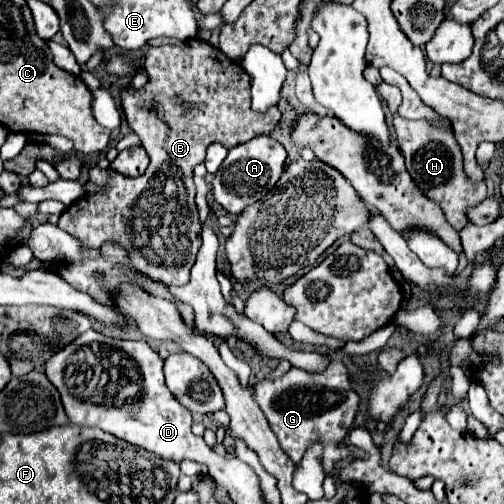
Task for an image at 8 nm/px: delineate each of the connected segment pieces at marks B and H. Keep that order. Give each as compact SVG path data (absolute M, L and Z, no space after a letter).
M191 38L183 46L150 47L145 54L143 66L149 76L149 82L143 88L123 88L123 94L127 96L121 96L121 106L129 128L141 138L151 158L151 164L147 166L145 174L137 178L129 178L111 168L103 170L99 166L93 166L89 170L89 178L99 186L107 186L107 190L77 200L61 214L57 226L67 234L73 234L81 242L81 246L99 248L107 240L119 242L129 250L135 270L157 282L169 286L183 286L185 282L189 282L189 270L201 246L201 222L195 206L193 168L205 160L205 150L213 142L219 142L225 148L233 148L241 142L251 140L253 136L269 134L277 126L281 112L277 110L277 106L271 106L263 114L255 114L251 110L251 86L245 70L241 70L237 62L225 58L221 50L215 52L215 46L199 38Z
M401 116L393 118L393 128L395 128L395 140L399 144L401 154L405 156L405 164L415 186L443 210L447 222L455 230L461 230L467 224L465 210L469 206L479 204L487 196L487 188L485 180L473 182L465 174L463 154L453 136L453 130L449 126L441 128L425 120L405 120Z

